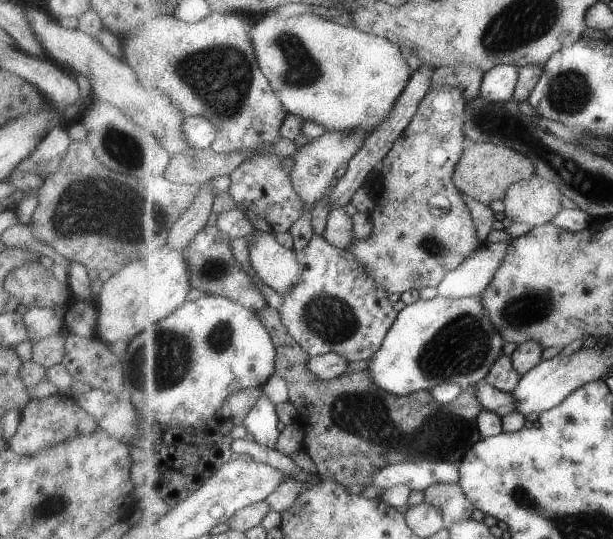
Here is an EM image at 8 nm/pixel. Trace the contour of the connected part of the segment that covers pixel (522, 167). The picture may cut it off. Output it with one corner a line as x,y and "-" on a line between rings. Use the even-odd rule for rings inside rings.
469,141
464,156
456,167
453,179
460,191
485,205
490,205
492,201
498,199
503,201
507,196
507,190
512,185
523,180
530,180
536,175
536,165
532,163
528,155
504,145
496,145
496,143

